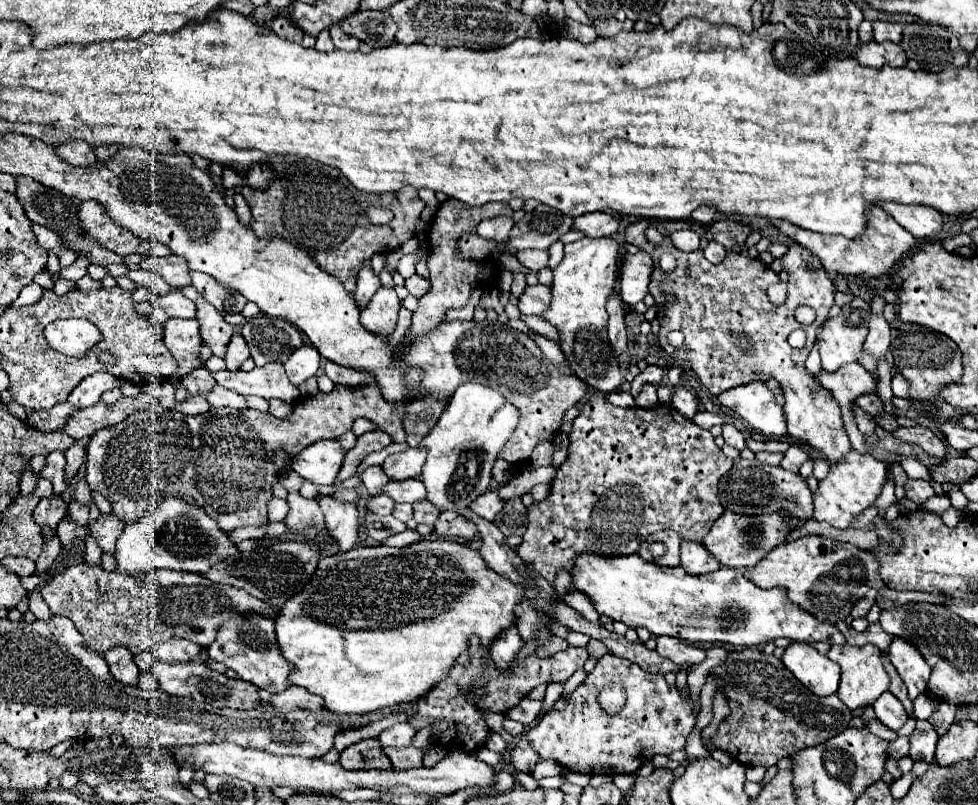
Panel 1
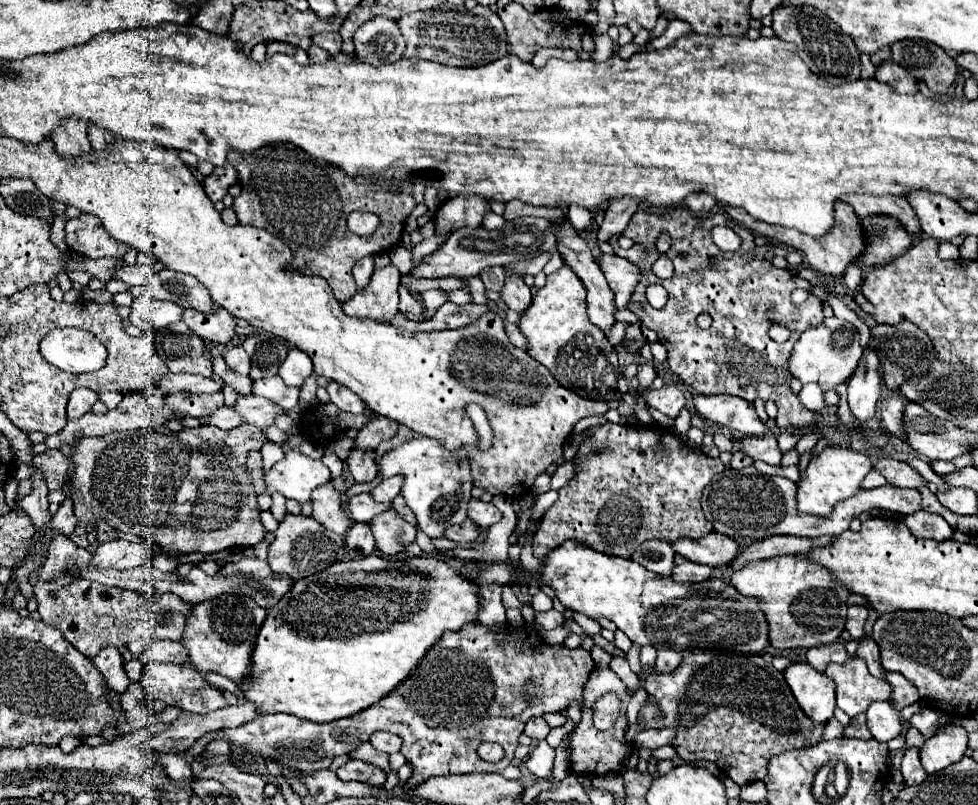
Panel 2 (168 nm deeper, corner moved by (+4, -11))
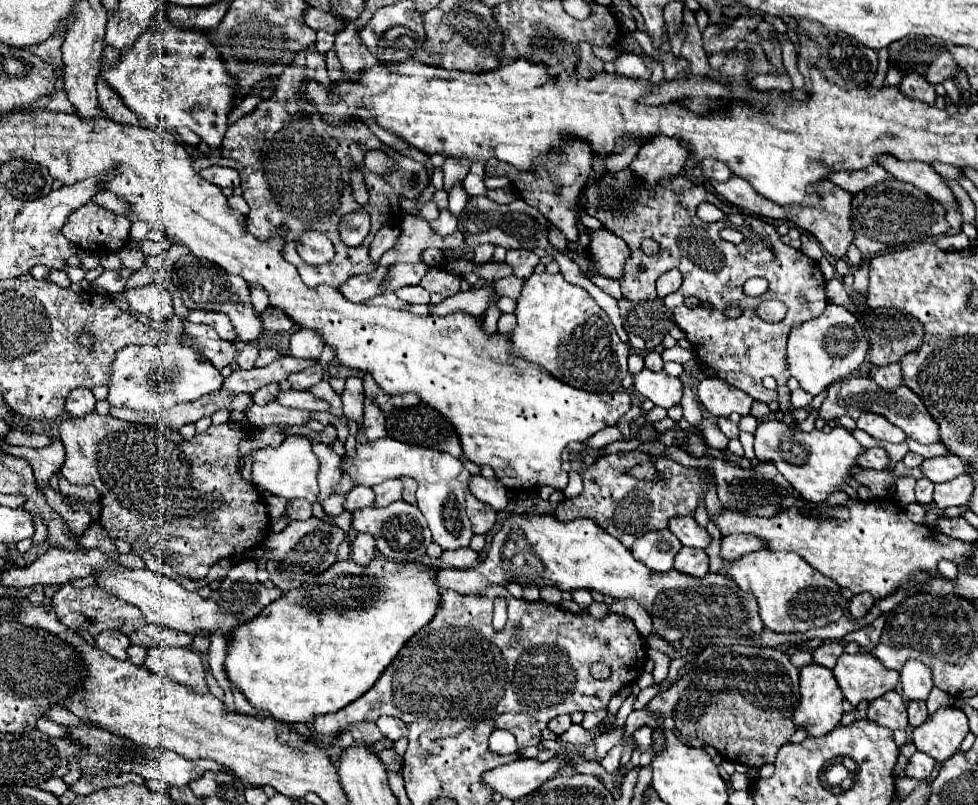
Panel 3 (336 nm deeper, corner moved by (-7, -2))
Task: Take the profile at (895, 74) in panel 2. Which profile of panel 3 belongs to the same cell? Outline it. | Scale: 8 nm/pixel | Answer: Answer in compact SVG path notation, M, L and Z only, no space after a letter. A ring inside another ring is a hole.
M910 73L910 75L904 75L902 79L902 85L900 85L900 91L912 99L918 99L922 103L928 103L928 105L934 105L936 101L936 91L934 91L934 85L924 81L924 77L916 77L916 73Z

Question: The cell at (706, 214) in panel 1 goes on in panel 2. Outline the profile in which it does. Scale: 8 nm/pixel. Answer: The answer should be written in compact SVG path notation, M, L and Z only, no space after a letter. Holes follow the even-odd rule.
M691 194L685 202L687 210L699 218L705 218L711 214L711 208L717 204L715 198L709 198L709 194Z

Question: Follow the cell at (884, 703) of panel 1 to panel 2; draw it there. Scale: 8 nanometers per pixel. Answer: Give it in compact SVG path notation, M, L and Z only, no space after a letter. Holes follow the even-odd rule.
M875 702L873 706L869 706L867 726L869 726L873 738L879 742L889 742L891 738L899 736L903 730L901 714L899 714L899 710L893 708L891 702Z

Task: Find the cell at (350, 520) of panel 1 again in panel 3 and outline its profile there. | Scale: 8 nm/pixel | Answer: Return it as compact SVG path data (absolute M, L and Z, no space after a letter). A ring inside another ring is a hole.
M312 439L312 451L320 461L320 471L318 471L320 497L318 497L318 501L324 503L342 477L342 457L332 451L330 443L322 443L322 441L314 441L314 439Z

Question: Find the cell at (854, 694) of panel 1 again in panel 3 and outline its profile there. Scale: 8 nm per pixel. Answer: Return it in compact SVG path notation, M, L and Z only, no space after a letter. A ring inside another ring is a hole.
M868 653L842 655L832 669L842 695L856 707L860 701L872 701L892 689L896 689L900 675L896 671L884 669Z

